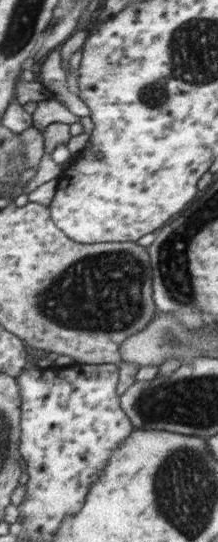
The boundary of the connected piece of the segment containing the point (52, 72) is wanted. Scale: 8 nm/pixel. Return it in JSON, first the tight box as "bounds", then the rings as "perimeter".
{"bounds":[40,46,90,117],"perimeter":[[[59,46],[54,48],[40,65],[42,84],[48,93],[53,93],[56,99],[62,102],[71,113],[79,117],[90,117],[87,104],[79,96],[69,90],[67,76],[62,67],[61,51]]]}

